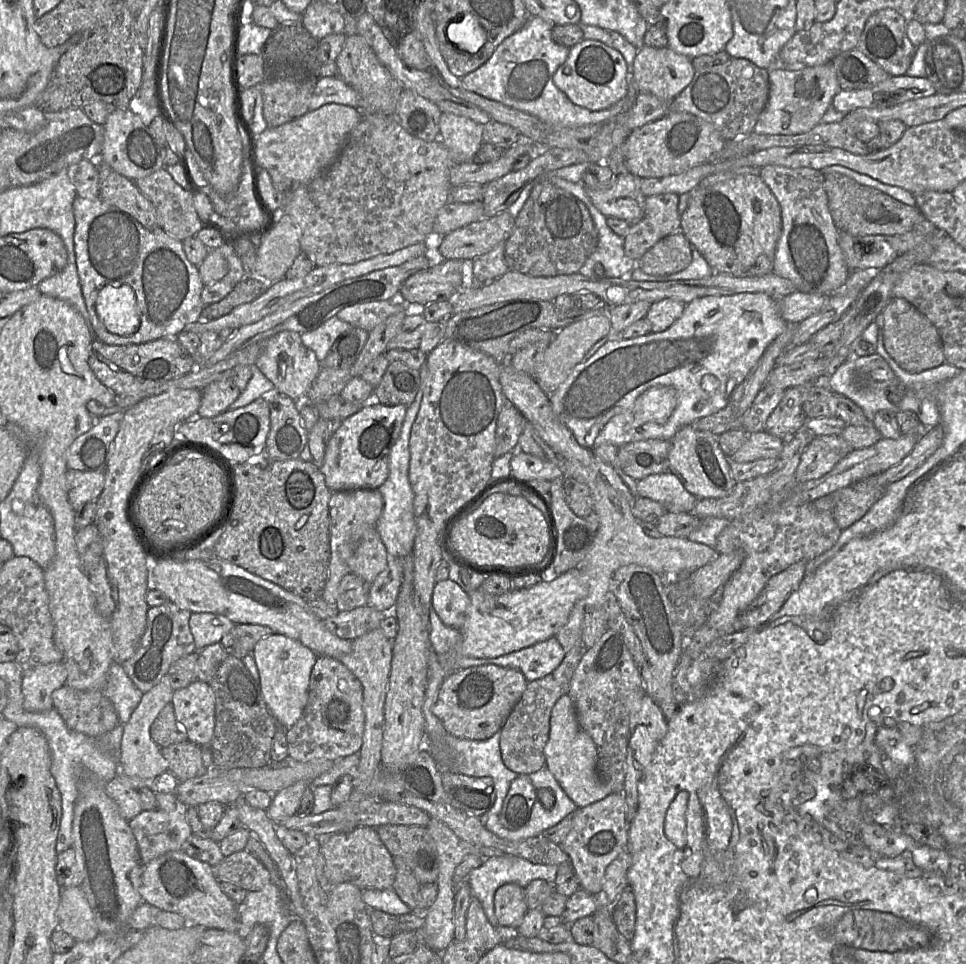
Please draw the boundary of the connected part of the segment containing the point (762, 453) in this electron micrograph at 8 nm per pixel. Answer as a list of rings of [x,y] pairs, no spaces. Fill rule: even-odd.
[[[765,431],[748,434],[744,444],[731,456],[734,462],[750,462],[763,458],[779,458],[784,440]]]

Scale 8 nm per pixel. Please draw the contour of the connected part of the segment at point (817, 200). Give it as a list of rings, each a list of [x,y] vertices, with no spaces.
[[[767,165],[759,174],[781,208],[782,233],[776,247],[774,273],[792,282],[799,292],[832,296],[844,289],[849,268],[829,210],[823,172]]]

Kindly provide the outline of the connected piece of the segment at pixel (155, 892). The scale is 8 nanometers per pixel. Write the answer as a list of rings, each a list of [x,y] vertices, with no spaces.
[[[182,850],[167,852],[146,864],[141,875],[139,893],[145,903],[179,914],[189,925],[243,935],[239,906],[221,889],[215,869],[208,863],[188,856]]]

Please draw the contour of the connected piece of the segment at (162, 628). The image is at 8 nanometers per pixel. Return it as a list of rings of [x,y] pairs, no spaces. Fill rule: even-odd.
[[[172,602],[148,608],[146,628],[140,638],[139,646],[135,653],[122,664],[127,676],[143,693],[161,682],[172,663],[196,650],[189,626],[191,613],[193,612],[182,609]]]

